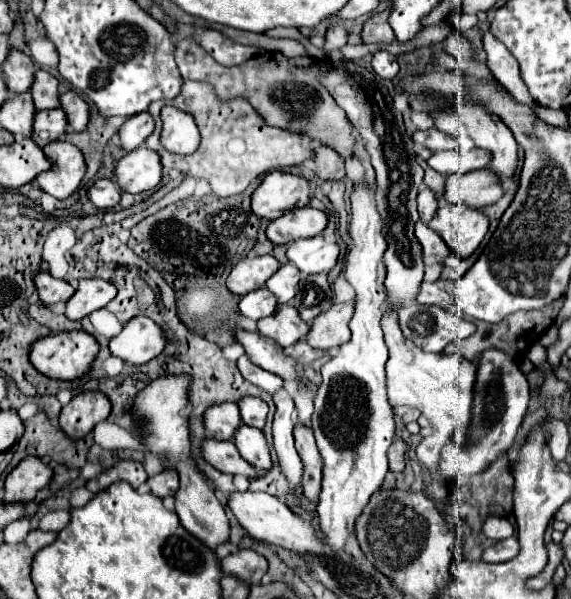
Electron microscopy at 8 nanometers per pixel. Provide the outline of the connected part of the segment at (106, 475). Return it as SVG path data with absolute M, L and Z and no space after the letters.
M123 459L117 461L113 467L105 469L99 473L99 477L93 477L85 483L85 487L91 493L99 493L103 489L107 489L111 483L115 481L127 481L131 487L139 487L143 481L147 481L147 473L143 469L143 465L139 461L131 461L131 459Z

